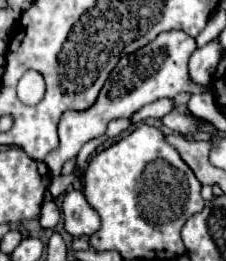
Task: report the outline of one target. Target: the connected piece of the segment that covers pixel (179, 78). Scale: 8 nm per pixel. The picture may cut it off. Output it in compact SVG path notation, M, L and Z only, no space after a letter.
M164 32L156 40L152 40L152 44L140 48L140 52L134 52L132 56L124 56L116 64L116 68L110 72L104 88L100 90L96 102L90 108L86 108L82 112L66 110L62 114L62 118L58 122L60 146L44 158L52 176L54 178L60 176L62 164L66 160L74 160L86 142L102 136L106 132L106 126L110 120L128 118L134 112L138 112L142 106L156 102L160 98L174 98L180 92L190 92L190 94L208 92L210 90L208 86L192 82L192 78L188 74L188 58L192 56L194 50L196 50L196 42L192 36L188 36L184 32Z

